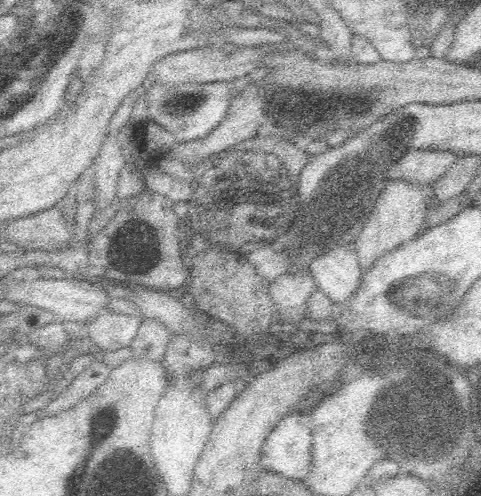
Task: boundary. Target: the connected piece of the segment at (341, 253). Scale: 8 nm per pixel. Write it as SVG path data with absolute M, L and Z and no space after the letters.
M354 242L336 246L316 256L310 262L310 270L318 288L322 288L328 298L334 300L338 306L356 290L362 278Z

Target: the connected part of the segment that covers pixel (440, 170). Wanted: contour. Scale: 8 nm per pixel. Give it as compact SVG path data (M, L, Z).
M408 149L385 170L386 180L408 180L413 184L434 184L458 158L450 151Z

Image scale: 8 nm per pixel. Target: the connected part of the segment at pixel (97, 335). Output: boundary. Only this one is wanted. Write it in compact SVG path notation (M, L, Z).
M104 312L90 324L90 338L102 350L118 350L132 344L138 326L140 320L134 316Z

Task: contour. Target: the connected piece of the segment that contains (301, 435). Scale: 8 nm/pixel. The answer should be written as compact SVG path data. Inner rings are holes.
M286 416L262 446L262 466L286 478L302 480L310 468L310 416Z

